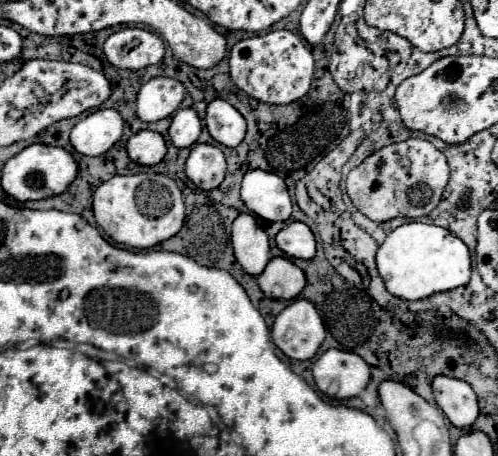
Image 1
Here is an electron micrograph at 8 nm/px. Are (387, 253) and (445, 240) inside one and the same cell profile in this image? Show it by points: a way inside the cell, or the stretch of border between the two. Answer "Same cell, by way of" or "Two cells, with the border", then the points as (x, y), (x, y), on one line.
Same cell, by way of (445, 252)

